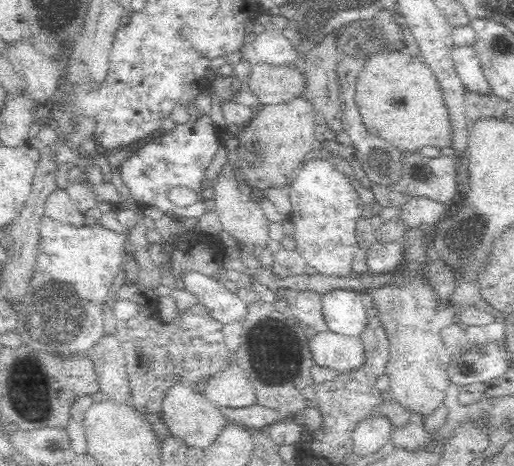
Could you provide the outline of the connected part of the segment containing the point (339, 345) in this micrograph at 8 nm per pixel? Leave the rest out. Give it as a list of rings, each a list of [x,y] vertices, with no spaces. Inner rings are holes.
[[[334,332],[315,333],[309,340],[315,364],[338,373],[350,374],[362,370],[368,362],[366,344],[360,337],[346,337]]]

